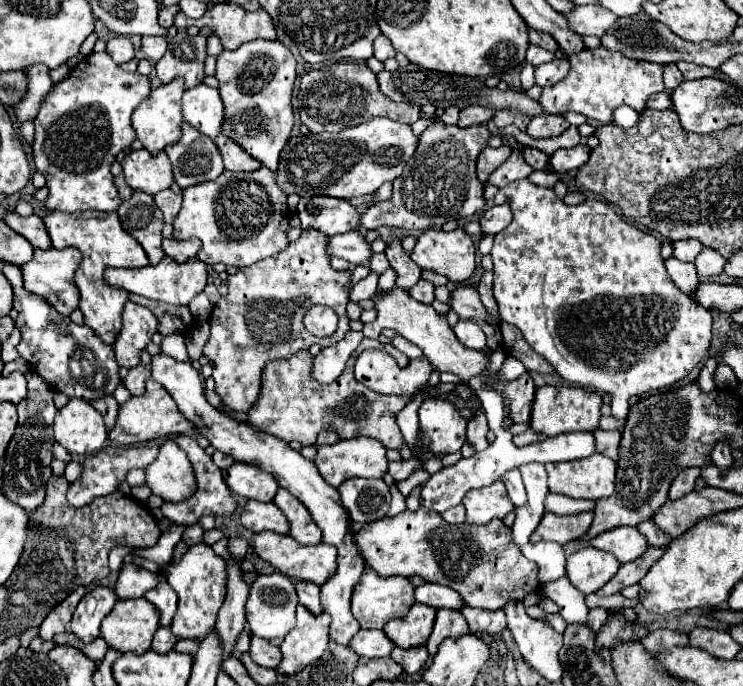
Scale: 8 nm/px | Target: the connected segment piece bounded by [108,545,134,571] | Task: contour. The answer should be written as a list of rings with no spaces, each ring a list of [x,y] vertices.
[[[117,545],[115,546],[109,554],[109,567],[113,571],[119,571],[124,562],[125,556],[127,556],[132,550],[131,547]]]

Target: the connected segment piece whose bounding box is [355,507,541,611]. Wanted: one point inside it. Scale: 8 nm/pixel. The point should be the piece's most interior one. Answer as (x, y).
(482, 564)

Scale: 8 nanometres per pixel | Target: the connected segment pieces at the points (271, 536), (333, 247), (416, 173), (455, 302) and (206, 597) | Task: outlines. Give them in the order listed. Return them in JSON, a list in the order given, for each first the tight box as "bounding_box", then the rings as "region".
[{"bounding_box":[251,533,337,585],"region":[[[257,533],[251,541],[255,553],[271,563],[273,567],[277,567],[279,571],[283,571],[289,577],[301,579],[301,581],[311,581],[315,585],[323,585],[327,579],[331,579],[337,571],[337,549],[333,545],[299,545],[291,535],[279,535],[279,533]]]},{"bounding_box":[327,231,371,265],"region":[[[355,231],[345,235],[331,235],[327,239],[329,257],[347,259],[351,265],[361,265],[371,257],[371,245],[363,239],[363,235],[357,235]]]},{"bounding_box":[361,125,491,231],"region":[[[431,125],[421,137],[417,155],[409,159],[405,171],[393,181],[393,197],[369,207],[361,215],[361,223],[369,229],[397,227],[405,231],[441,229],[447,219],[467,219],[485,211],[483,185],[475,175],[475,161],[487,147],[491,131],[485,125],[461,129],[457,125]]]},{"bounding_box":[449,287,489,321],"region":[[[455,287],[451,291],[451,301],[449,307],[461,317],[461,319],[471,319],[471,317],[481,317],[485,321],[489,321],[479,295],[473,287]]]},{"bounding_box":[167,543,227,641],"region":[[[201,543],[189,547],[177,567],[169,567],[167,583],[179,595],[179,607],[175,611],[171,631],[177,639],[197,639],[203,641],[215,627],[217,611],[225,601],[225,587],[227,587],[227,563],[215,555],[215,551]]]}]

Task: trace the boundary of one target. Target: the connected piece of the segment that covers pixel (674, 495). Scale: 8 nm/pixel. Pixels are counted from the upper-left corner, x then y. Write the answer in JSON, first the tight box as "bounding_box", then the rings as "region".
{"bounding_box":[669,467,701,499],"region":[[[689,467],[685,471],[681,471],[681,475],[677,475],[677,479],[673,479],[671,489],[669,489],[669,499],[681,499],[685,495],[689,495],[695,489],[695,481],[701,475],[701,469],[697,467]]]}

